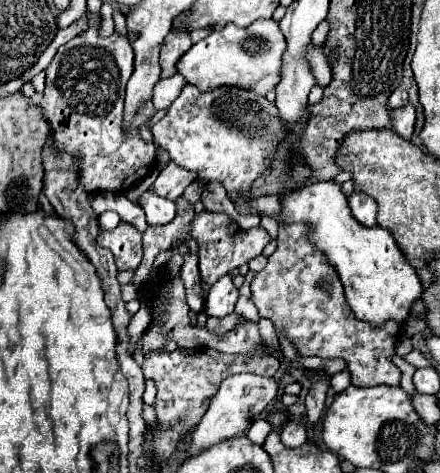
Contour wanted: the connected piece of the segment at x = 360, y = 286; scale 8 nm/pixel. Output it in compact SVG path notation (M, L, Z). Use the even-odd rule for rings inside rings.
M334 180L314 182L310 186L280 194L278 224L302 222L308 226L308 238L318 248L328 264L338 272L346 300L356 318L382 326L386 320L404 322L410 316L410 306L422 296L422 284L416 270L410 266L394 236L382 226L362 226L350 212L348 198Z

